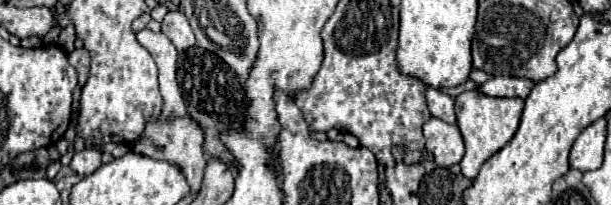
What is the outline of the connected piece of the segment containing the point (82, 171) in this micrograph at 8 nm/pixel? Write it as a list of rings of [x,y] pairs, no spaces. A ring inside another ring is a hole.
[[[83,149],[73,155],[69,167],[81,177],[91,175],[93,171],[97,171],[101,167],[101,153],[97,149]]]

